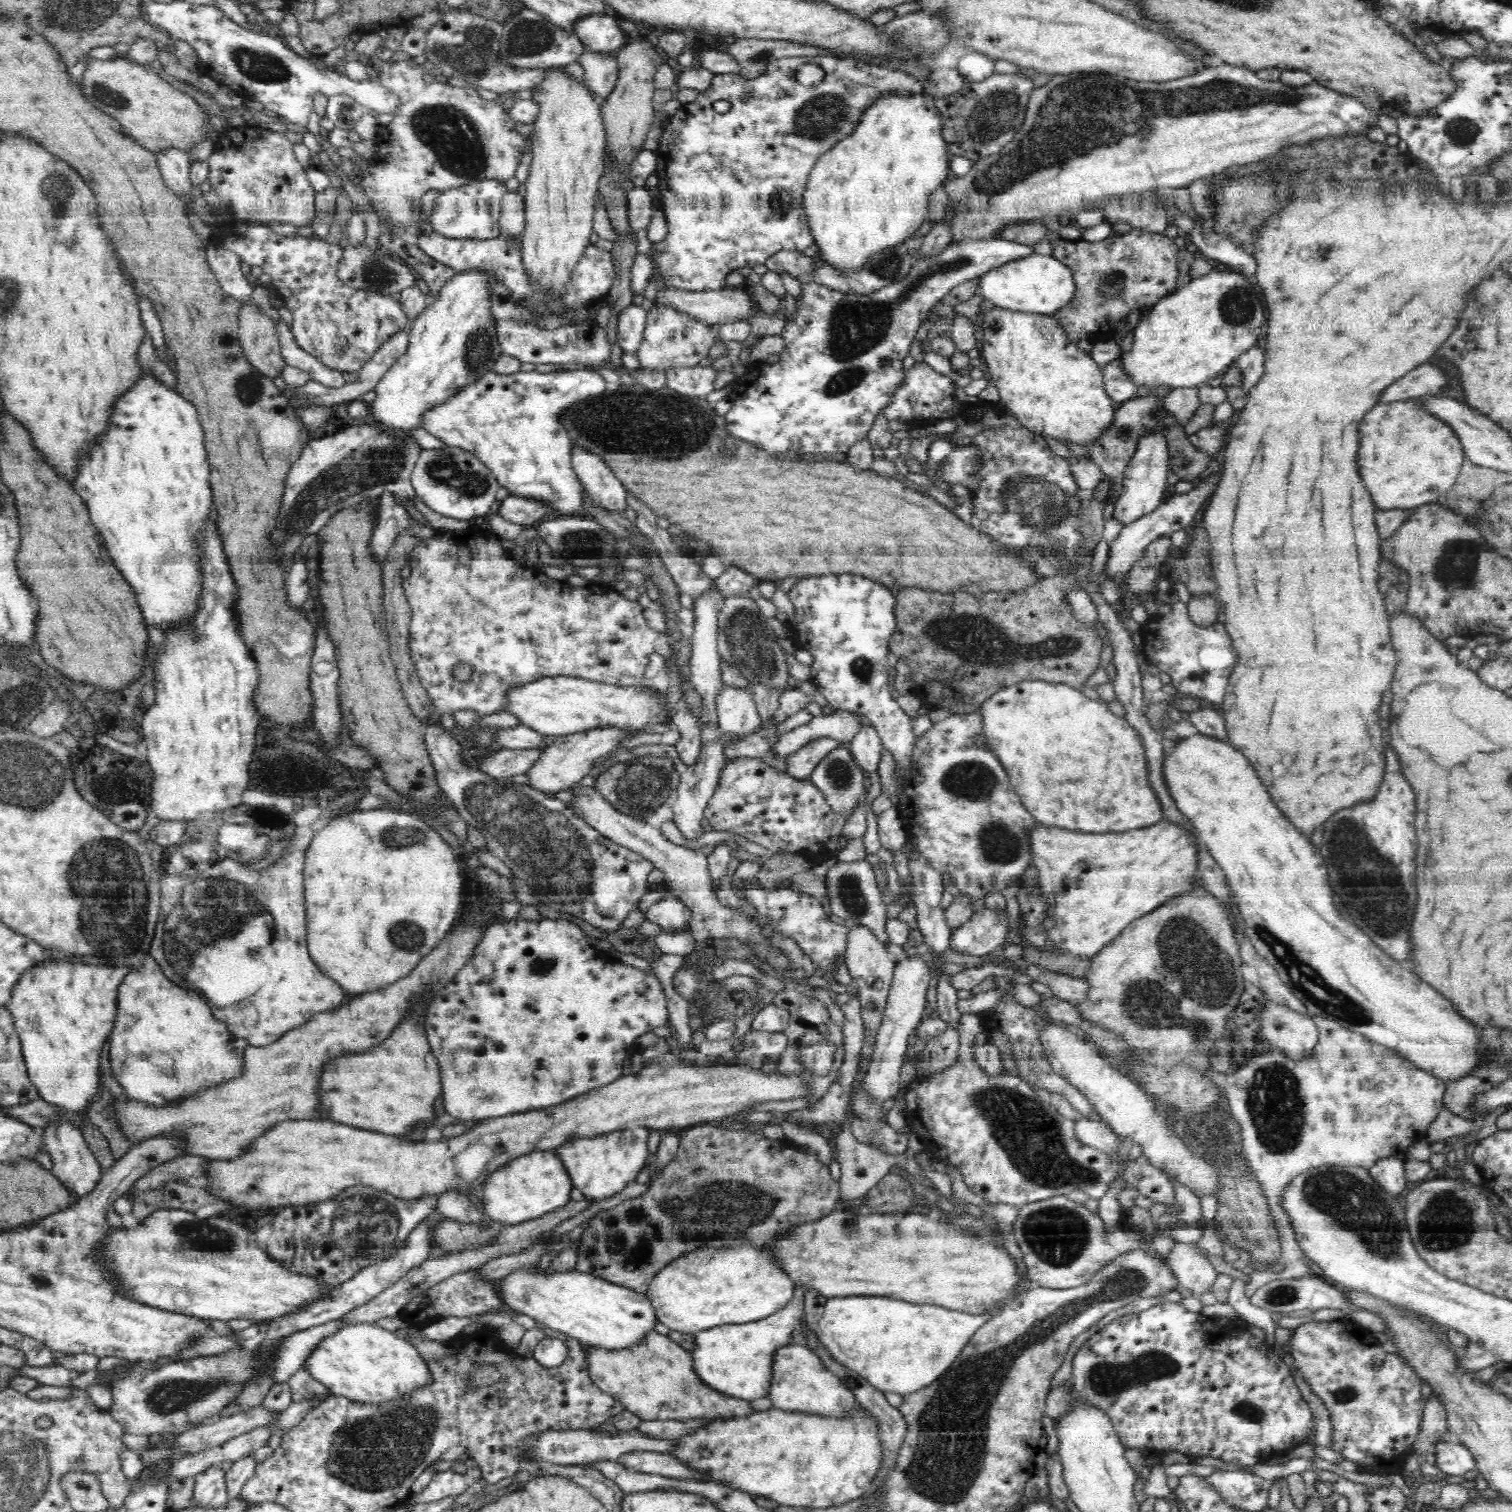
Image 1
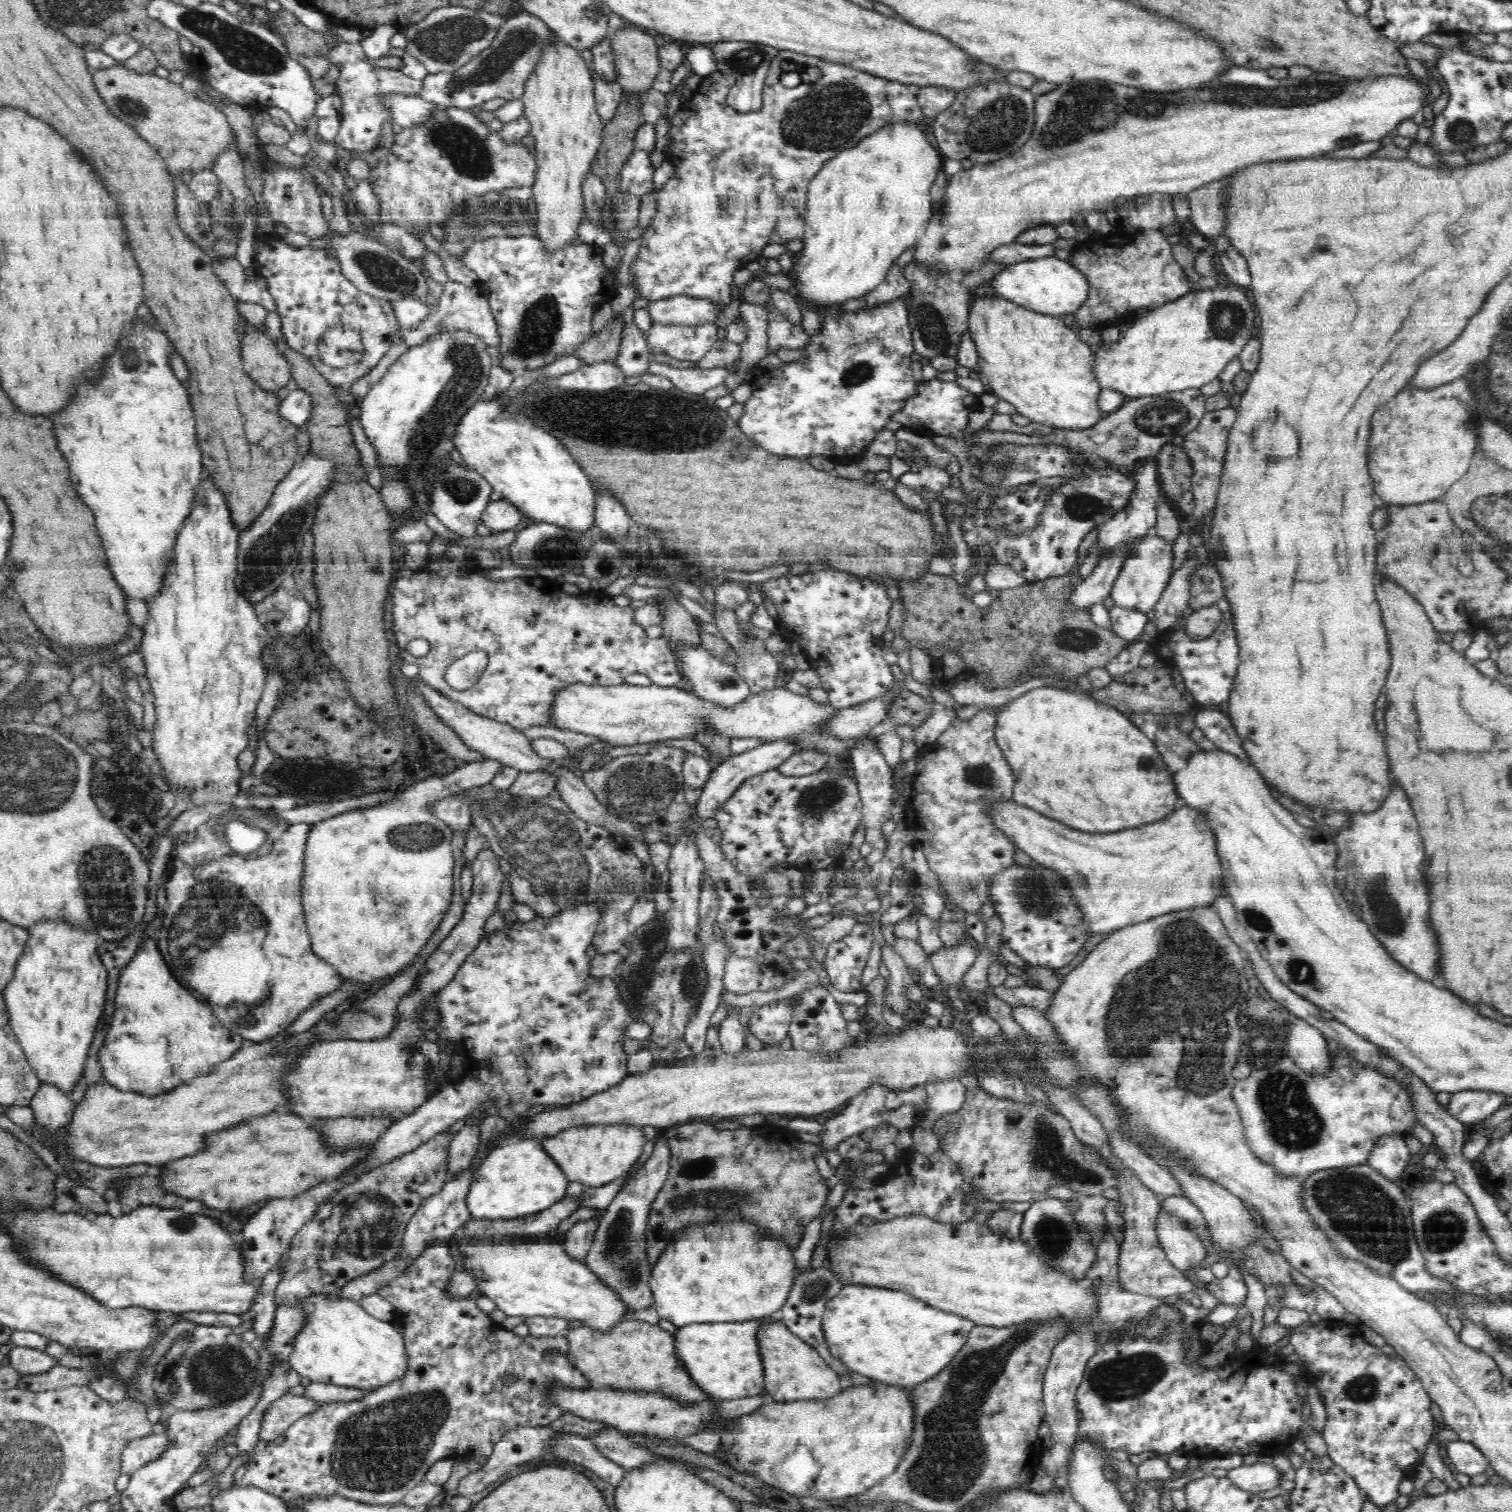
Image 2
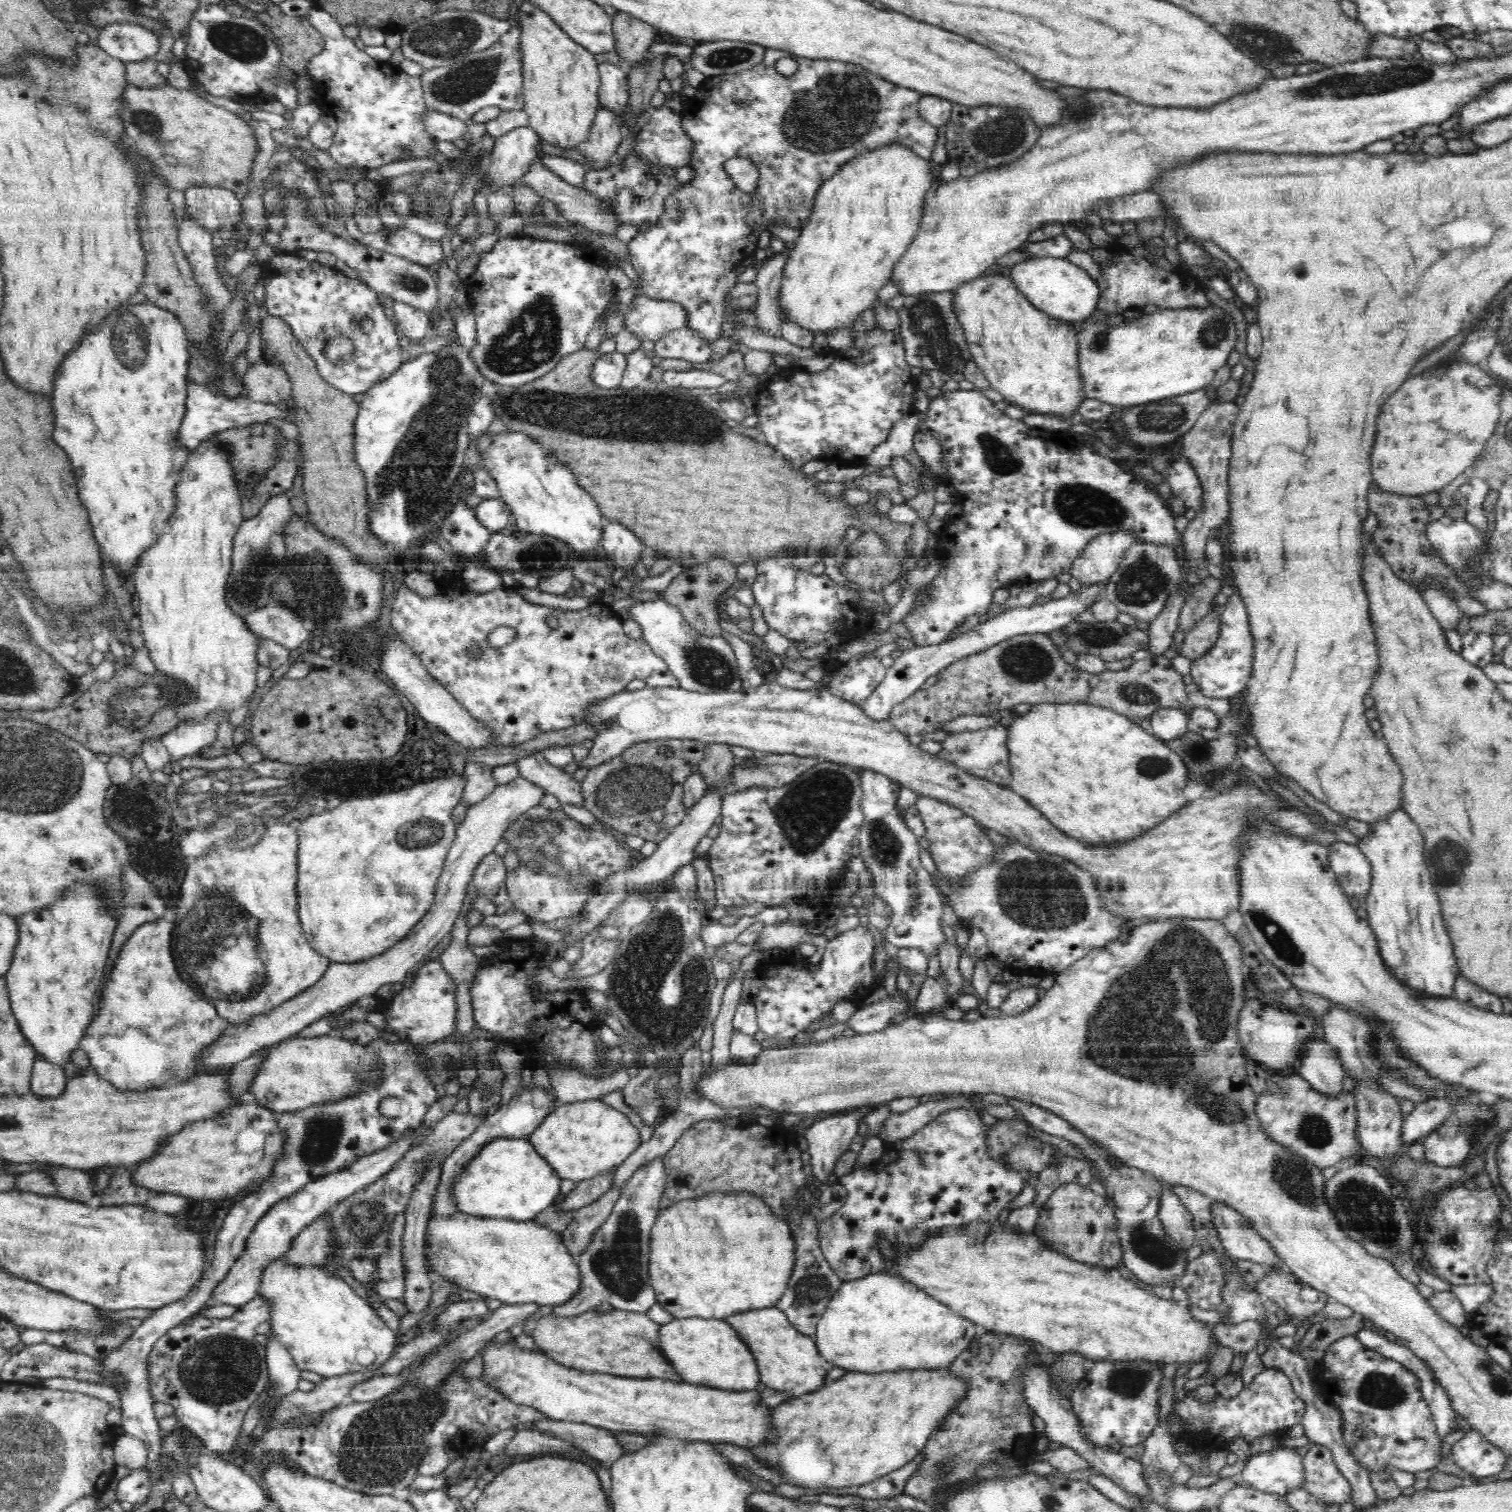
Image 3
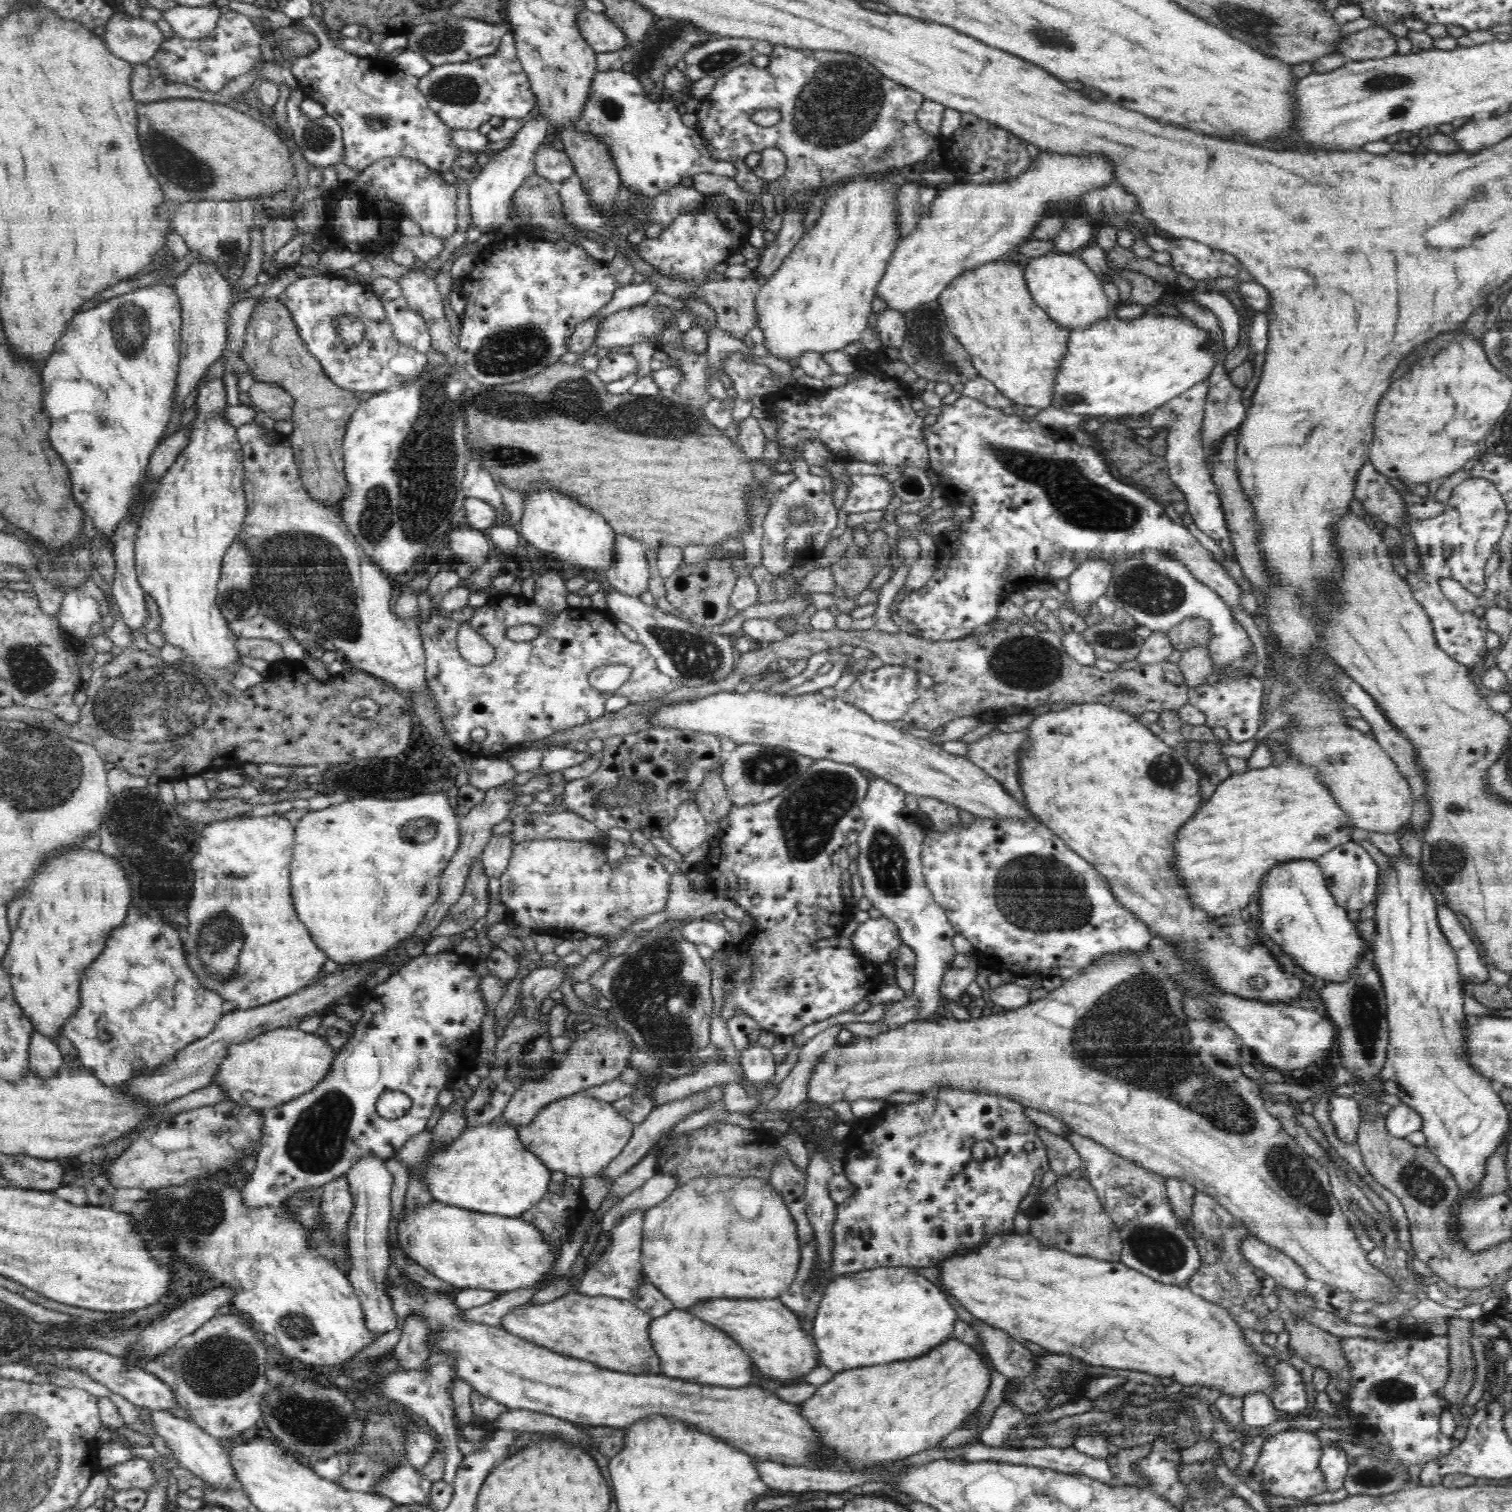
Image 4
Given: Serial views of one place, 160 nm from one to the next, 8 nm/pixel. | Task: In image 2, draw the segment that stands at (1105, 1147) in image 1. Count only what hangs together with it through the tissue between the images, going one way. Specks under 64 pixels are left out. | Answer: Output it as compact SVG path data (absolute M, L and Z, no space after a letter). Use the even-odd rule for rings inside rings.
M1116 1132L1110 1136L1112 1151L1122 1158L1124 1166L1131 1167L1135 1174L1141 1179L1142 1184L1152 1190L1157 1196L1183 1196L1184 1191L1180 1189L1178 1181L1153 1160L1152 1156L1146 1156L1140 1148L1133 1146L1133 1142L1123 1140Z

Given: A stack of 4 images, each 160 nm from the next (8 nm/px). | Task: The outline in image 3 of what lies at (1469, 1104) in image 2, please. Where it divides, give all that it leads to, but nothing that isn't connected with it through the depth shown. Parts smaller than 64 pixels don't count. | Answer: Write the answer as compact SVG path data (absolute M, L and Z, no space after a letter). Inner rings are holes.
M1436 1100L1414 1104L1412 1112L1402 1120L1402 1142L1412 1142L1432 1132L1451 1113L1448 1101Z

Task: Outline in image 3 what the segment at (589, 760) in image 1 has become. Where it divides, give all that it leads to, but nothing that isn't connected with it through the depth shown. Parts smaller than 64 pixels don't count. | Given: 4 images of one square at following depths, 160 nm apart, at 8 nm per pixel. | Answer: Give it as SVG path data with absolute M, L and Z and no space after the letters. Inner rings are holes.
M519 776L508 784L496 786L484 800L469 807L462 824L457 825L455 841L448 851L437 882L435 900L429 907L428 914L424 915L403 940L387 952L368 958L364 962L331 963L321 980L294 998L288 999L288 1002L283 1002L265 1013L252 1015L247 1023L230 1023L202 1054L204 1060L202 1072L210 1076L228 1073L228 1068L232 1064L250 1058L261 1049L280 1042L281 1039L296 1035L318 1019L339 1013L342 1006L348 1008L362 996L374 996L376 990L385 984L403 984L409 980L415 966L452 931L454 920L457 920L461 913L466 888L471 888L476 865L487 854L494 852L494 846L498 844L503 832L516 818L532 807L538 806L544 795L540 787Z

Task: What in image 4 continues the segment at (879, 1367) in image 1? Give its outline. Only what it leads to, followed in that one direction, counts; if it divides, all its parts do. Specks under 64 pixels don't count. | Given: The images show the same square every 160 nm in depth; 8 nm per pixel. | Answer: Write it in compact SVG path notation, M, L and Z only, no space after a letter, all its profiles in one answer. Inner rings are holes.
M878 1266L830 1280L820 1300L811 1335L817 1346L820 1364L834 1373L840 1373L862 1366L884 1364L888 1360L912 1358L912 1354L924 1354L924 1350L931 1350L936 1342L944 1342L953 1334L956 1320L958 1315L946 1294L923 1275L906 1266Z

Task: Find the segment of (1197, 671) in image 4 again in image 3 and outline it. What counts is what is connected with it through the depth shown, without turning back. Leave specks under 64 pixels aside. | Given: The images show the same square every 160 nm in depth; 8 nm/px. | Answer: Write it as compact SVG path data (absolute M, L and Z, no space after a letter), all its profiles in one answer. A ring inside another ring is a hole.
M1221 605L1214 606L1213 610L1206 613L1184 636L1180 654L1189 658L1191 662L1205 655L1218 640L1221 623L1217 620L1216 611Z

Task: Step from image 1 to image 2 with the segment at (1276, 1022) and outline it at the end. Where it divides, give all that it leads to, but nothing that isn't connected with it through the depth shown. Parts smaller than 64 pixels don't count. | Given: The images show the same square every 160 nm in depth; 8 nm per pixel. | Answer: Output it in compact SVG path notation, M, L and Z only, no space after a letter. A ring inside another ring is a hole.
M1291 1017L1286 1024L1284 1050L1288 1051L1288 1057L1306 1073L1318 1075L1328 1072L1333 1063L1328 1051L1328 1039L1322 1032L1300 1018Z

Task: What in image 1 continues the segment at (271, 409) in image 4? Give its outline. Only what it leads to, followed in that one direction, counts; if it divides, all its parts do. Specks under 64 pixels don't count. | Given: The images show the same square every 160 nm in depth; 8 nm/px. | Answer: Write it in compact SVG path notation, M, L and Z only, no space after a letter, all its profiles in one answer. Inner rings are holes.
M246 301L239 312L239 343L252 368L272 380L287 361L281 354L276 323L254 303Z

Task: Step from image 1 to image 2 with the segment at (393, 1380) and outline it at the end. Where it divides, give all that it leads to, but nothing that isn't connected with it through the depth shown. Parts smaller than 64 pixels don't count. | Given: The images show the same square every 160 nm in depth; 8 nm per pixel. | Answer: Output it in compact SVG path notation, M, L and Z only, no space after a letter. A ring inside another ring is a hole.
M314 1292L304 1295L297 1300L297 1306L303 1310L301 1314L305 1323L293 1338L293 1351L289 1363L302 1377L309 1378L311 1382L376 1391L380 1386L386 1386L394 1378L404 1375L404 1335L394 1329L394 1324L390 1326L383 1319L374 1318L360 1303L342 1297L336 1292Z

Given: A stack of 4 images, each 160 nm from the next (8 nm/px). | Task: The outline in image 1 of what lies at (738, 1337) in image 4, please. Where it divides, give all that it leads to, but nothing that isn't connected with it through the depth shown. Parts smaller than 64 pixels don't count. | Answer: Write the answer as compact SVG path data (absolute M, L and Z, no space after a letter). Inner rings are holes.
M802 1343L781 1345L773 1352L772 1380L768 1397L772 1401L772 1407L777 1410L811 1412L827 1417L846 1416L862 1408L852 1390L824 1366L812 1349Z

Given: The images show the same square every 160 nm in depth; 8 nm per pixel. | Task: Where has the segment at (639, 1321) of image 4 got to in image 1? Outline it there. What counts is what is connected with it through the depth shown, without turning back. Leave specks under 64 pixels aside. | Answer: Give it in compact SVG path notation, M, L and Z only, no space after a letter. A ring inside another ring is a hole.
M650 1330L648 1334L644 1335L637 1343L633 1343L632 1346L612 1349L584 1343L581 1348L583 1348L586 1368L596 1386L599 1386L604 1393L616 1398L616 1401L620 1402L625 1410L634 1414L639 1421L686 1421L691 1419L708 1419L708 1421L712 1419L712 1421L716 1421L717 1419L738 1419L755 1413L754 1408L748 1401L720 1394L720 1392L708 1388L708 1385L704 1384L700 1378L696 1378L691 1353L676 1344L668 1335Z

